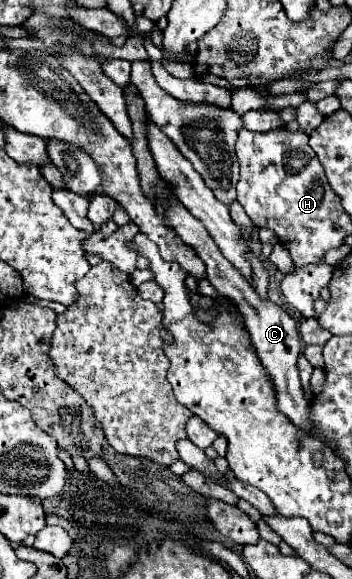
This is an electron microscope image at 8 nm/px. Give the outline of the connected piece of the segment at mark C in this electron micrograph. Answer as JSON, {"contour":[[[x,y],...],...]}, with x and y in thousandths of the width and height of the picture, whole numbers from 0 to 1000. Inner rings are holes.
{"contour":[[[500,349],[494,356],[483,356],[483,366],[477,366],[477,383],[483,390],[500,397],[500,404],[528,418],[540,421],[557,439],[580,449],[585,456],[585,473],[591,473],[591,484],[597,491],[631,504],[636,511],[648,511],[653,518],[665,518],[682,532],[682,539],[693,542],[693,553],[699,553],[699,566],[716,580],[716,591],[733,604],[733,615],[744,622],[744,629],[756,632],[756,639],[773,646],[778,653],[778,667],[784,667],[784,677],[790,677],[790,705],[801,705],[801,712],[847,736],[858,732],[858,739],[869,739],[869,712],[881,708],[881,698],[875,691],[864,687],[864,674],[858,674],[858,663],[852,663],[852,649],[847,649],[847,632],[841,632],[841,622],[852,615],[852,584],[847,584],[847,566],[841,566],[841,556],[824,549],[824,542],[784,528],[778,522],[767,518],[744,518],[710,494],[705,487],[682,477],[682,470],[625,439],[619,425],[608,421],[608,415],[597,411],[597,404],[585,401],[585,394],[551,377],[540,373],[540,366],[528,366],[528,359]]]}

